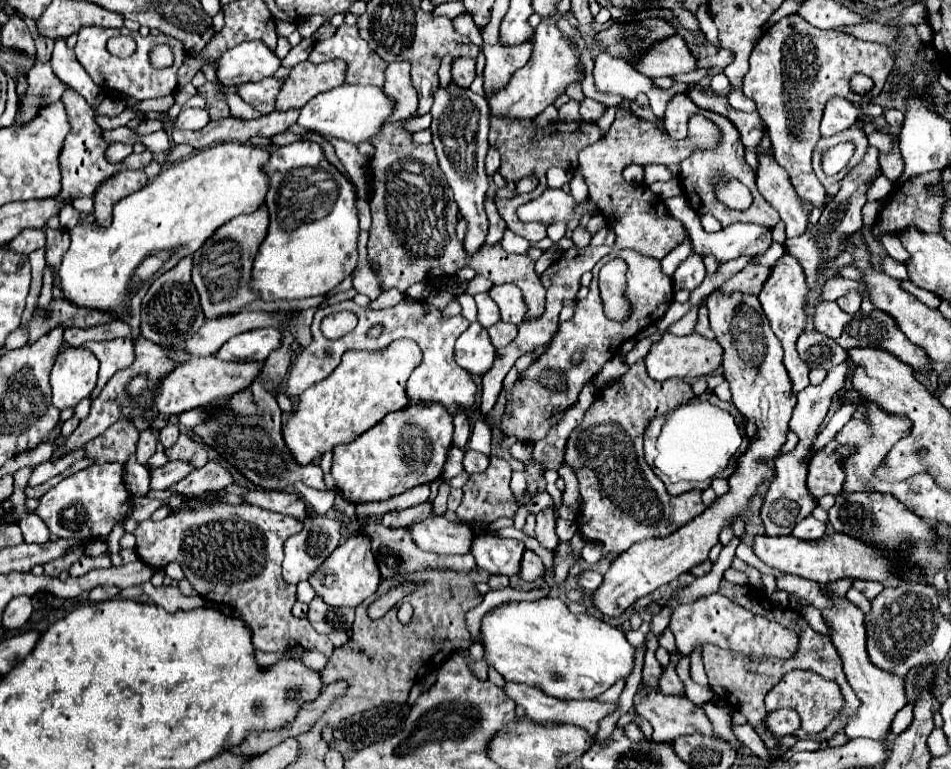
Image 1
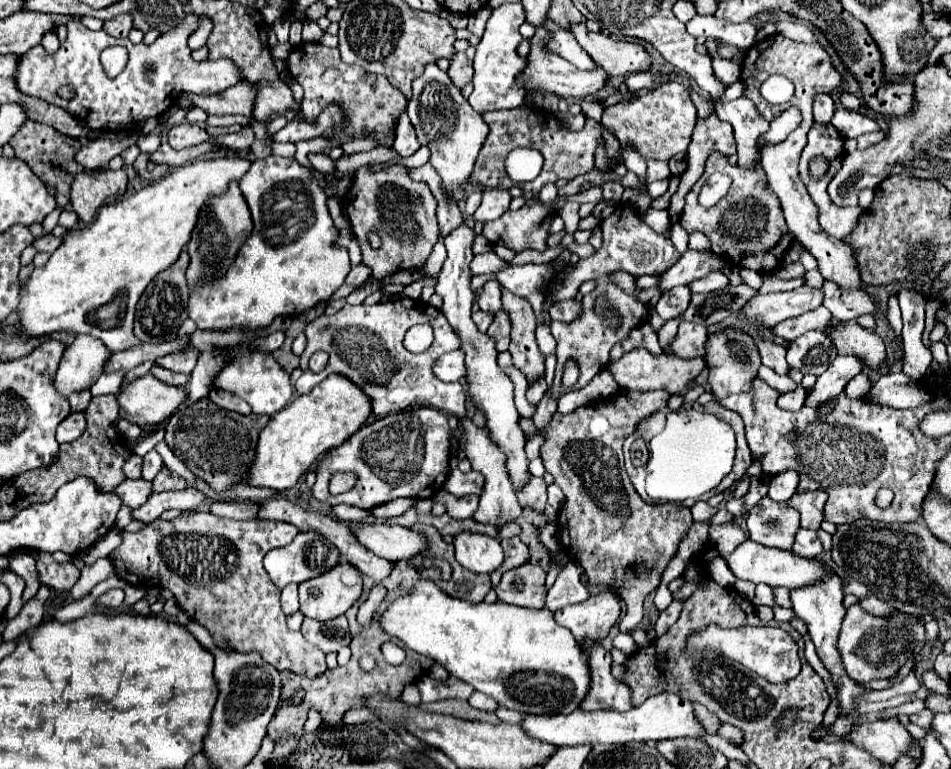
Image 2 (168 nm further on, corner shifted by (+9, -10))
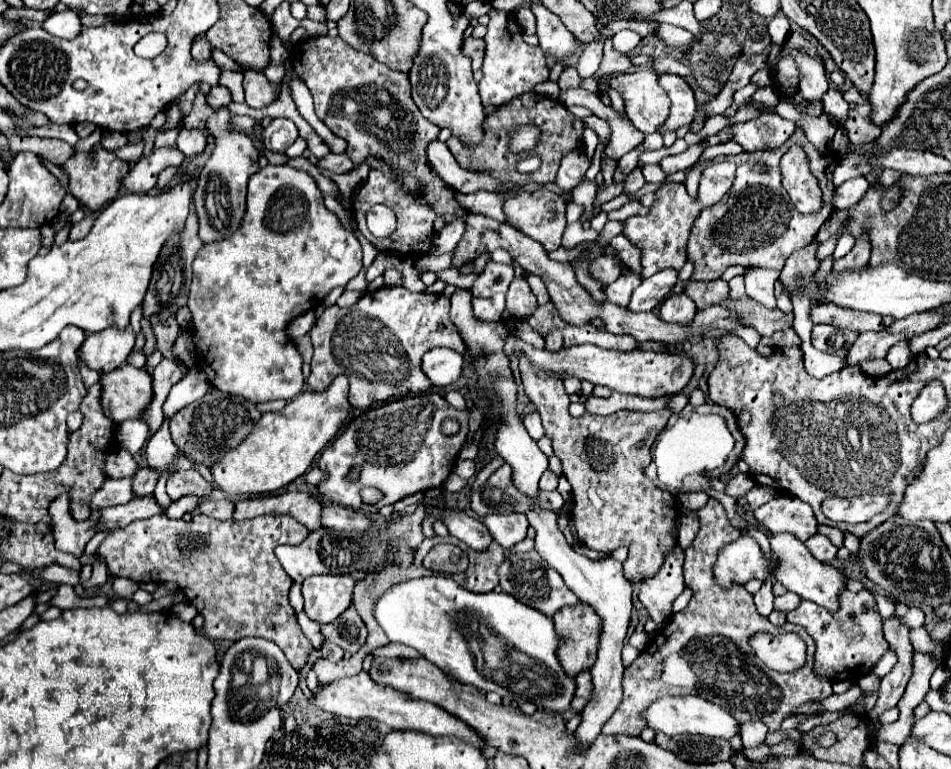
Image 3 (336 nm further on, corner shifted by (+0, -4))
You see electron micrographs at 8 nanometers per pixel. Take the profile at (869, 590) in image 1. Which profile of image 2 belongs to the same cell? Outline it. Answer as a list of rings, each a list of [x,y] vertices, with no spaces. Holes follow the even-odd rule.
[[[870,595],[868,599],[860,601],[860,605],[874,617],[892,617],[894,615],[894,609],[888,605],[888,603],[882,603],[880,599],[876,599],[874,595]]]

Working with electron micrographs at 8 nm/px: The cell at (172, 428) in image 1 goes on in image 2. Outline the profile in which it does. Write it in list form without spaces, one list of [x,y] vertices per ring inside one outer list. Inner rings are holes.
[[[152,449],[150,453],[144,455],[144,463],[142,463],[142,479],[144,481],[152,481],[158,471],[162,469],[162,457]]]

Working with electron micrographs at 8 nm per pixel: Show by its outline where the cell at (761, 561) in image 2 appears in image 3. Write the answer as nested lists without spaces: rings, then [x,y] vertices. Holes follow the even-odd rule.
[[[741,535],[737,541],[725,545],[715,563],[715,577],[721,587],[729,587],[729,583],[745,585],[751,579],[765,581],[773,573],[775,555],[771,553],[767,559],[759,543],[747,535]]]

